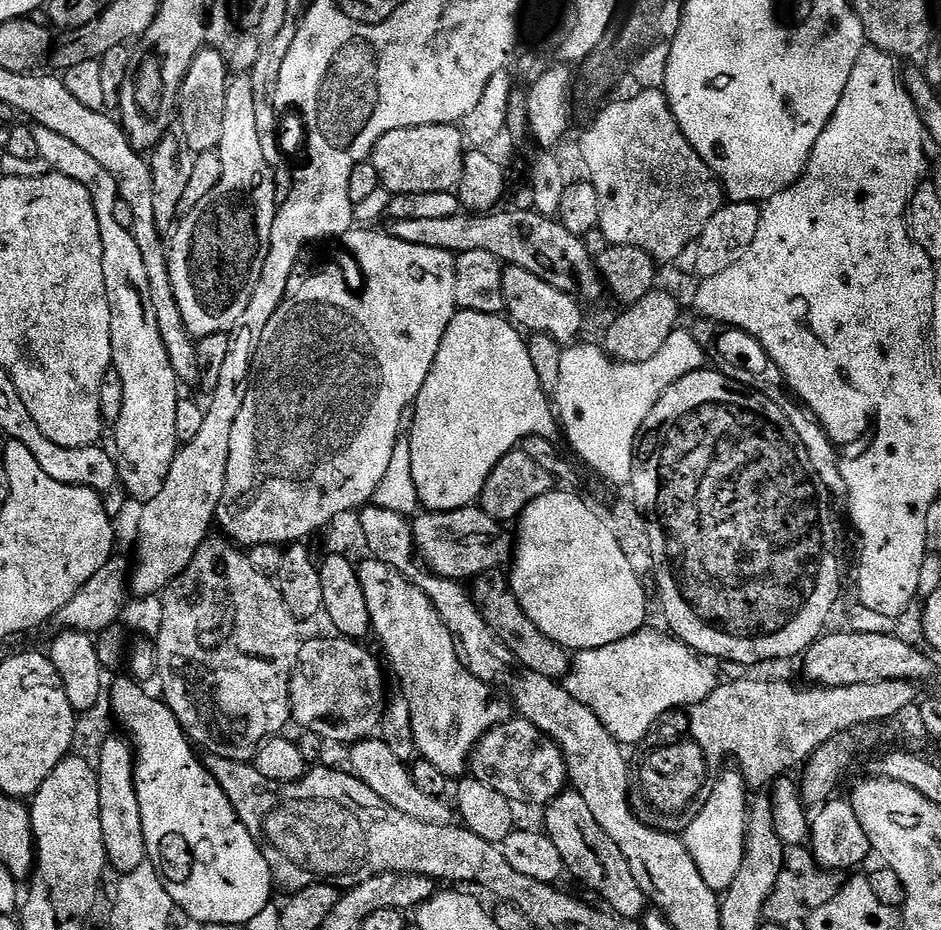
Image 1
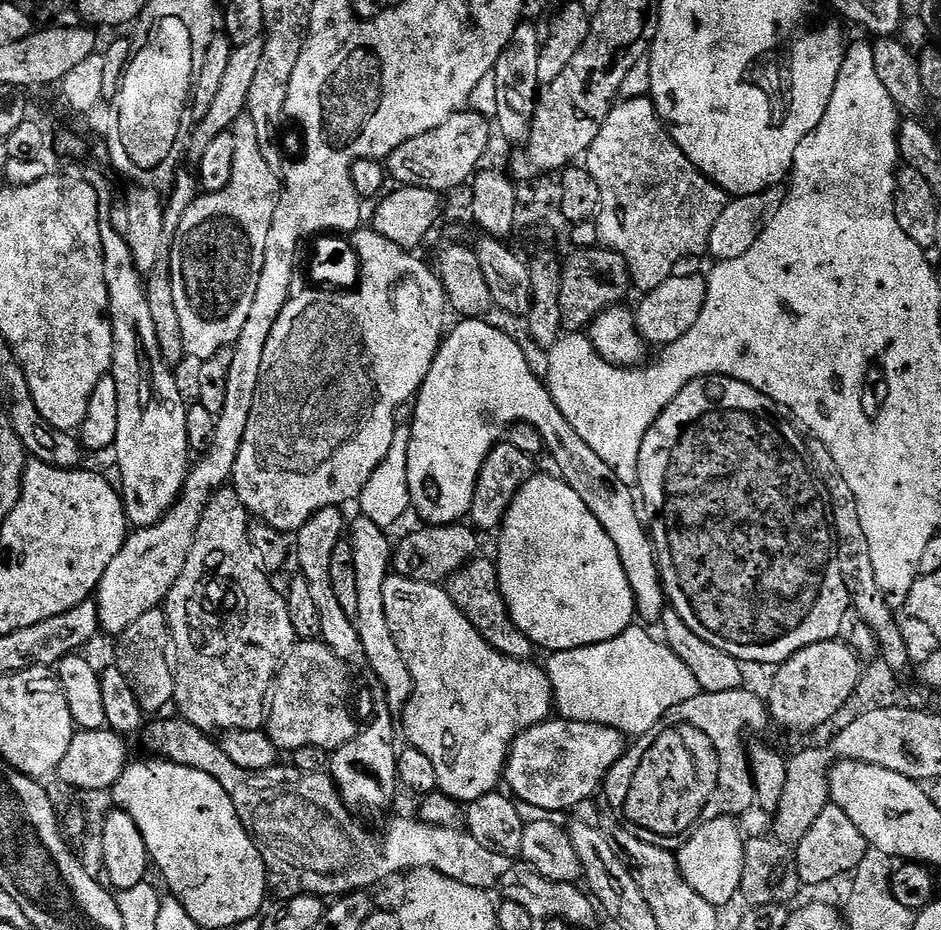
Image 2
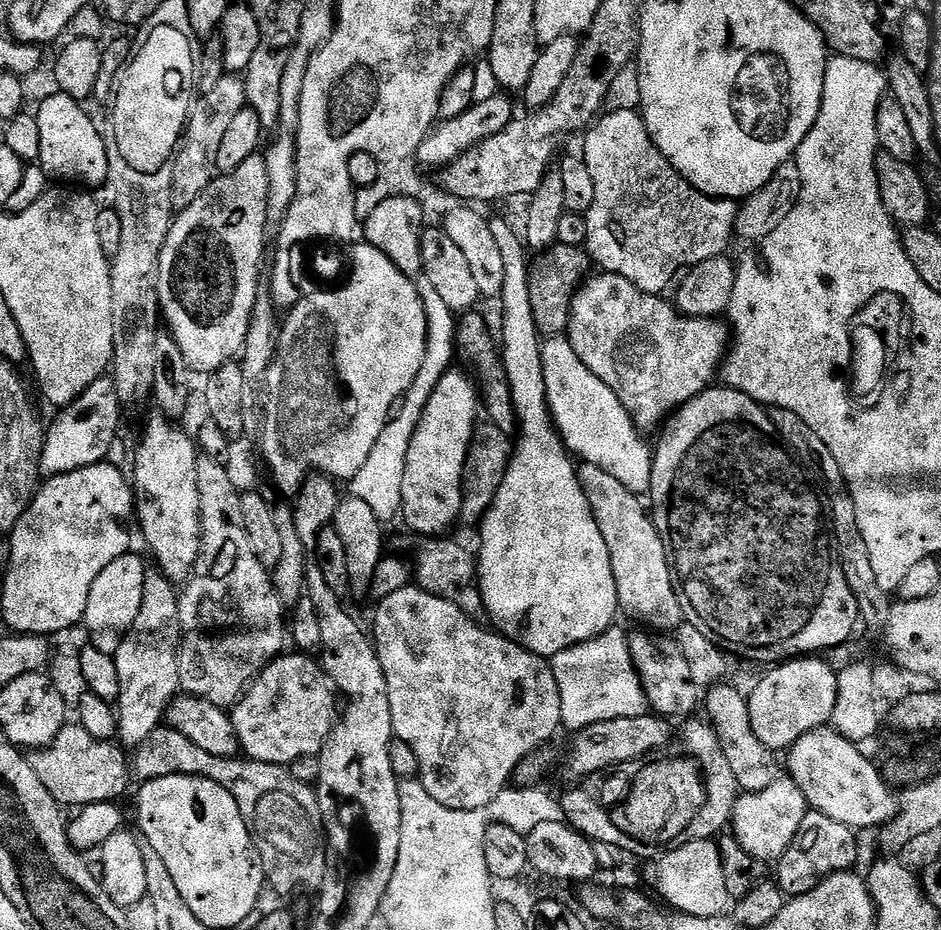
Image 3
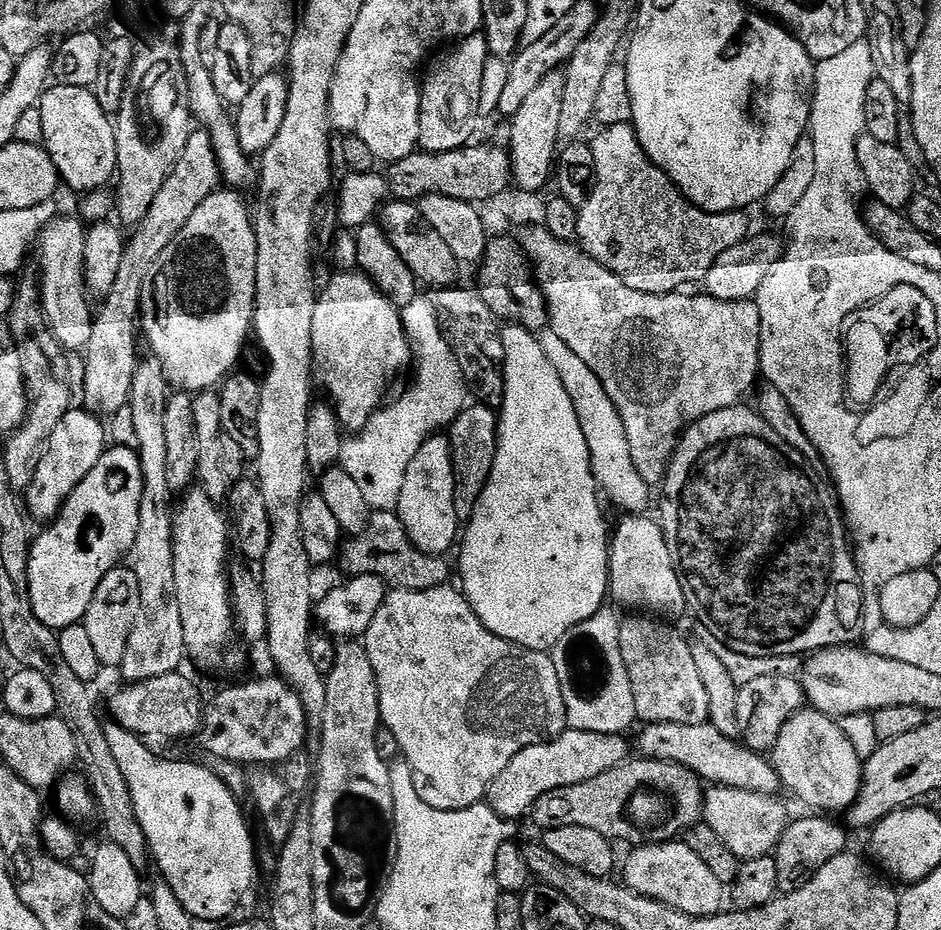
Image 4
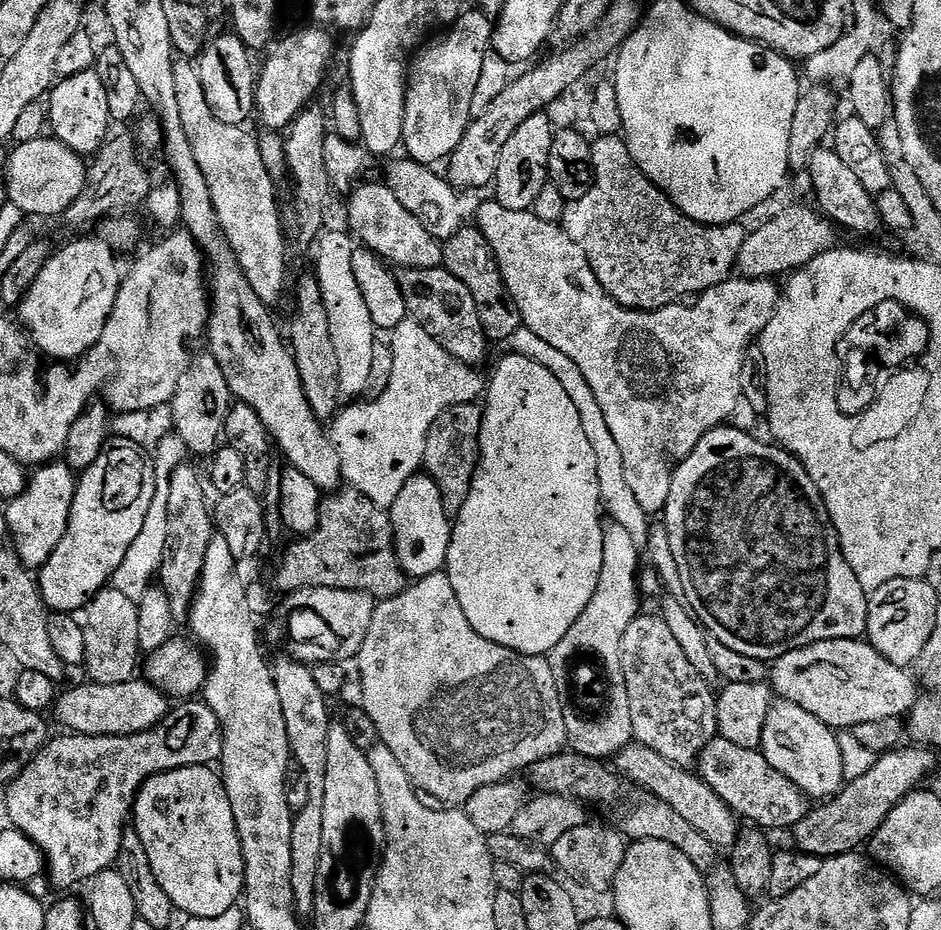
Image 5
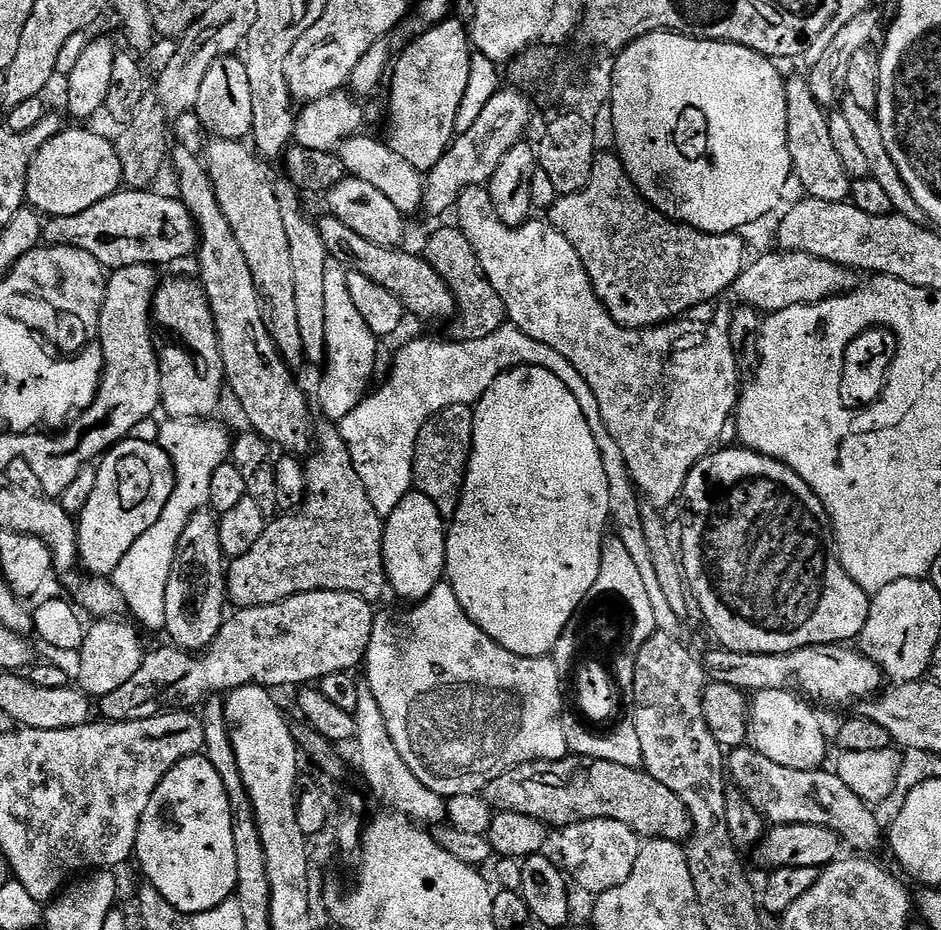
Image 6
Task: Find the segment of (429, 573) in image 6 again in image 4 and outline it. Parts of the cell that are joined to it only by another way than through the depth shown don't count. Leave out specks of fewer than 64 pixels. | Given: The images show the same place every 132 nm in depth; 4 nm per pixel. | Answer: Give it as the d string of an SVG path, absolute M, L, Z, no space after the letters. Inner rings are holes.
M447 435L428 437L406 470L406 482L402 482L402 494L396 507L410 542L414 542L416 549L427 556L444 556L451 548L453 551L461 535L462 522L458 514L454 514L455 485L452 448L448 444Z

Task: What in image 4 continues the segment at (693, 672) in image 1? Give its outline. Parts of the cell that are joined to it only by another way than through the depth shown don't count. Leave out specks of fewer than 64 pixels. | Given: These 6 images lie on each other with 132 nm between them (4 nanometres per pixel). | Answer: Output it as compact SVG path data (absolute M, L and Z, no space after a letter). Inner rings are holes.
M611 607L599 608L589 620L562 634L562 638L550 649L550 655L554 662L554 670L558 670L558 682L562 682L562 698L566 702L568 728L618 736L627 733L627 728L631 724L635 725L637 718L634 690L630 686L630 674L626 674L620 649L619 628L622 616L615 612L615 607ZM584 640L604 659L604 664L608 667L598 669L589 680L580 676L579 670L572 665L572 652L568 649L568 644L573 644L576 648L582 647Z

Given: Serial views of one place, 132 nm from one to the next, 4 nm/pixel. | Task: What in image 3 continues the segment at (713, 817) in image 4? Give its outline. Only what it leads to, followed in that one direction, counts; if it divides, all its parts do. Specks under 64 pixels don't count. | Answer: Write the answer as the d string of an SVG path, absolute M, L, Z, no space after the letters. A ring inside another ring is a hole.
M784 774L774 782L774 786L766 786L766 790L746 792L737 796L730 828L736 841L757 862L764 862L764 860L778 862L782 854L790 850L790 842L794 842L802 826L802 818L806 818L808 811L810 811L808 799L804 796L804 792L791 776Z

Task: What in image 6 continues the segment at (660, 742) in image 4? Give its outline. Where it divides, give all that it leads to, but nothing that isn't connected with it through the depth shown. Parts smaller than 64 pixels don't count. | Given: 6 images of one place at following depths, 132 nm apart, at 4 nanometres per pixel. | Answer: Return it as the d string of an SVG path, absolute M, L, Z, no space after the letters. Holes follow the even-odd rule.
M745 746L742 748L731 749L726 756L726 772L730 777L731 783L738 787L739 795L745 796L751 804L756 805L759 811L764 813L764 819L769 825L778 824L809 824L810 826L826 826L834 830L834 834L839 836L845 845L853 848L856 854L876 854L882 848L882 828L880 832L880 820L871 812L869 801L863 800L842 778L838 778L835 771L828 770L824 772L820 768L814 770L792 770L790 766L778 766L770 762L770 758L762 758L751 748Z

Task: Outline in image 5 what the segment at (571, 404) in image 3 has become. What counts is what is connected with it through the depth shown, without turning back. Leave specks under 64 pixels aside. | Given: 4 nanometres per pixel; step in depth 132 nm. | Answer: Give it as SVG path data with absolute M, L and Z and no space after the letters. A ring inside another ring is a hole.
M521 326L506 344L507 347L512 347L509 349L515 355L530 358L546 366L546 370L550 370L550 374L554 374L554 378L562 382L562 390L566 390L566 394L570 394L570 399L574 401L578 415L582 418L582 430L586 430L586 438L590 438L590 447L594 449L594 459L598 462L600 503L607 519L619 522L630 533L630 538L634 538L636 544L647 545L650 513L642 510L642 506L638 506L634 493L630 491L630 486L626 482L626 466L622 466L622 453L618 450L618 442L614 442L614 434L610 434L610 429L606 427L606 418L598 406L598 398L594 398L590 382L582 378L582 370L578 370L578 366L574 366L574 362L570 362L570 358L562 354L562 350L554 350L554 346L548 345L543 338L538 338L538 334L534 334L534 330L529 328Z

